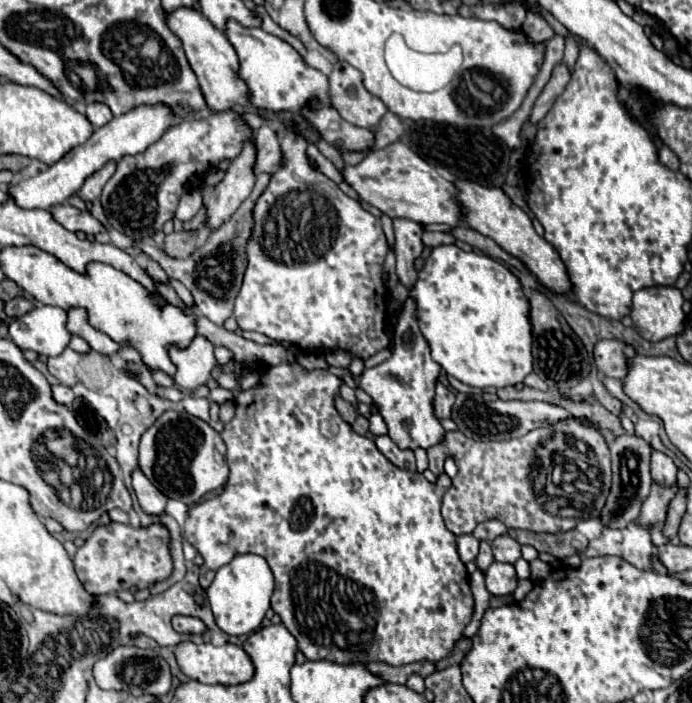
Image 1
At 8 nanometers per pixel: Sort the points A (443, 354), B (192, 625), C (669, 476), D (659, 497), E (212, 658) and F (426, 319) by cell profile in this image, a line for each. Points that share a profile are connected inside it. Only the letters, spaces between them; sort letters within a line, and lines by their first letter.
A F
B
C
D
E

